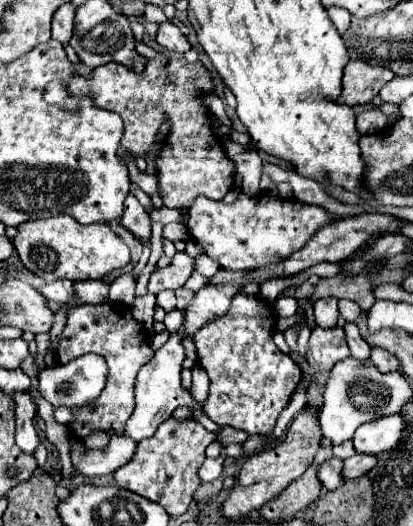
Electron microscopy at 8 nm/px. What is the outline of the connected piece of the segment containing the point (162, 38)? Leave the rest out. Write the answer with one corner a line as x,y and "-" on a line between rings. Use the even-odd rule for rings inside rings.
166,22
166,24
158,26
156,42
162,44
164,48
168,48
174,54
184,54
184,52
190,50
190,44
188,44
186,36
182,36
182,32
172,22

